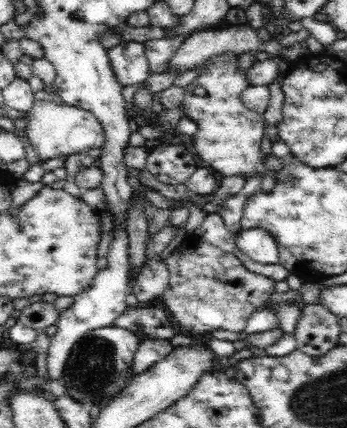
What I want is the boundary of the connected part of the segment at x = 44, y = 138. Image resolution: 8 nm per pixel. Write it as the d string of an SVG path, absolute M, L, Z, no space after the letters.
M36 100L25 121L23 140L30 157L42 162L72 154L88 153L92 148L102 149L105 143L104 130L93 113L66 104L62 106L49 100Z

